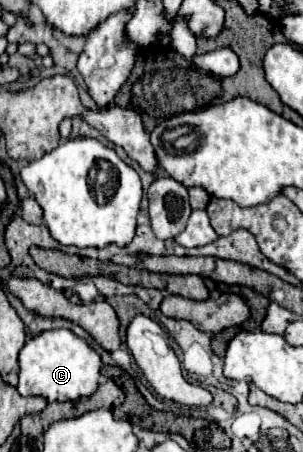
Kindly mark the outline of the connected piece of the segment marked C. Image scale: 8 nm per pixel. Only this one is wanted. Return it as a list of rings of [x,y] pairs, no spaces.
[[[68,329],[44,331],[26,341],[20,351],[20,383],[18,393],[40,395],[46,401],[76,401],[80,397],[90,397],[98,389],[100,379],[100,355],[80,337]]]

